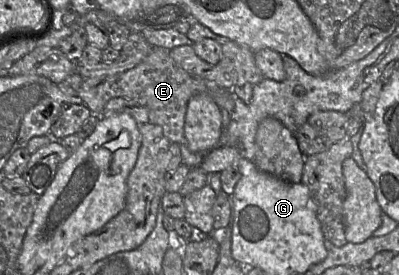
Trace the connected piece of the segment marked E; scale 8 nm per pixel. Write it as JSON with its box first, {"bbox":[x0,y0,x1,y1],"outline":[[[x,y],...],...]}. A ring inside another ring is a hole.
{"bbox":[76,47,236,144],"outline":[[[152,47],[149,54],[134,68],[111,76],[84,78],[76,96],[80,97],[92,113],[103,113],[106,103],[117,97],[136,100],[149,111],[149,122],[162,127],[164,135],[172,142],[186,144],[184,122],[190,98],[196,94],[209,95],[219,108],[231,113],[236,95],[231,89],[219,87],[182,69],[170,56],[170,50]]]}

